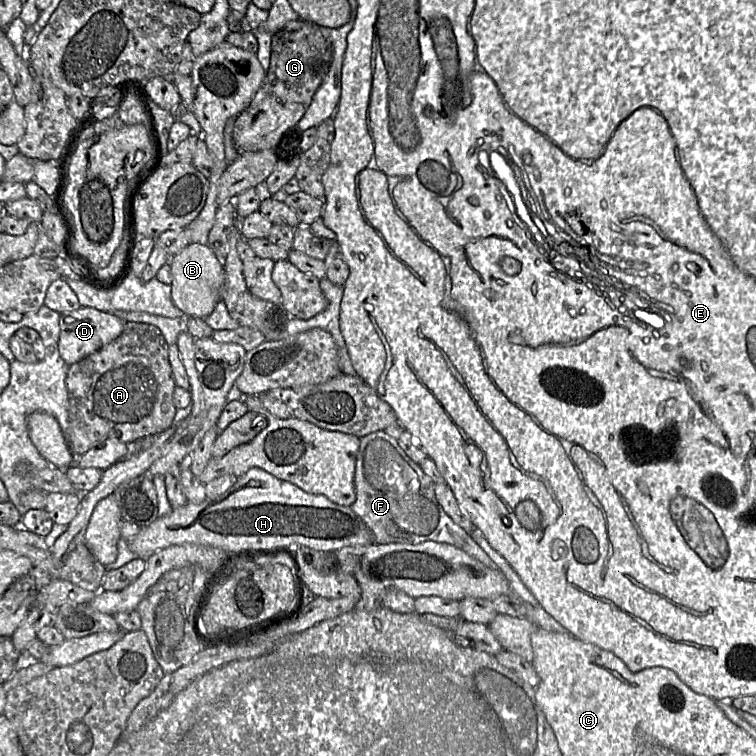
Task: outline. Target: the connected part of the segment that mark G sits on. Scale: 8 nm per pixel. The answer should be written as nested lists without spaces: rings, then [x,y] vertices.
[[[305,22],[303,27],[299,30],[296,31],[290,31],[290,30],[285,30],[282,29],[281,31],[278,31],[275,35],[272,37],[271,41],[271,60],[270,60],[270,66],[269,69],[266,71],[266,77],[264,80],[263,85],[261,88],[258,90],[256,96],[254,97],[253,101],[249,105],[249,107],[243,111],[241,114],[239,114],[234,122],[234,127],[233,127],[233,133],[232,133],[232,138],[234,145],[236,149],[238,150],[238,153],[243,153],[243,152],[256,152],[256,151],[262,151],[262,150],[268,150],[268,149],[273,149],[275,145],[282,145],[285,140],[287,140],[295,131],[289,129],[296,127],[298,122],[301,120],[307,109],[309,108],[313,96],[324,81],[327,72],[329,70],[329,67],[331,65],[332,61],[332,46],[329,38],[326,36],[326,27],[321,27],[317,24],[311,23],[311,22]]]

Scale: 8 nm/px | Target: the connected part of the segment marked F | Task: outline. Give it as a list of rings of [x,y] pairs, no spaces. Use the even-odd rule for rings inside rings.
[[[384,430],[360,438],[354,485],[356,499],[350,507],[372,532],[374,544],[419,544],[426,541],[449,544],[495,568],[479,544],[440,506],[435,495],[435,482]]]

